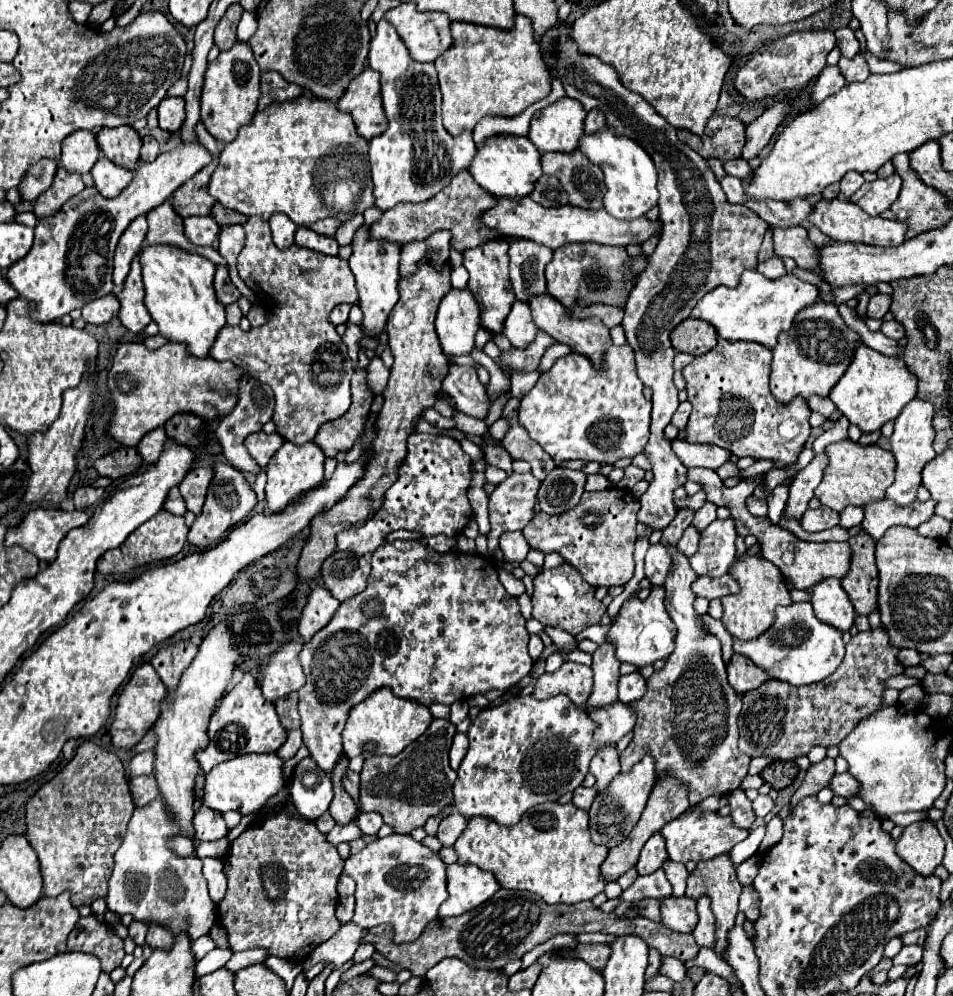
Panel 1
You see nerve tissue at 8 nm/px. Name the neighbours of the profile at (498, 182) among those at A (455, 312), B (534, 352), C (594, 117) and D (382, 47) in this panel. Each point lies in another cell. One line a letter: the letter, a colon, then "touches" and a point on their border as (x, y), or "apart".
A: apart
B: apart
C: apart
D: touches (473, 158)

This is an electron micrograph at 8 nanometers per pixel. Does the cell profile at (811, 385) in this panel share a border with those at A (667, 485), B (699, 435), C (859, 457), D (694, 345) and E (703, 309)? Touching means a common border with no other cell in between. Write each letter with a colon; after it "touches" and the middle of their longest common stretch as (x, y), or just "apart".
A: apart
B: touches (770, 388)
C: apart
D: apart
E: touches (793, 323)

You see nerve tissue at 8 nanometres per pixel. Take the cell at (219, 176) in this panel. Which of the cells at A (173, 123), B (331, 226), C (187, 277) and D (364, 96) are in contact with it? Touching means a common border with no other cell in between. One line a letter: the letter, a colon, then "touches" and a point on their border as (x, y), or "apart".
A: apart
B: touches (323, 219)
C: apart
D: touches (353, 122)

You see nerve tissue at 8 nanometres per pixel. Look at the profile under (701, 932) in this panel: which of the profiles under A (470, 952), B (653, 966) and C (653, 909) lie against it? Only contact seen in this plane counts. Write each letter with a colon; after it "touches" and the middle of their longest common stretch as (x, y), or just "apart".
A: touches (695, 941)
B: apart
C: apart

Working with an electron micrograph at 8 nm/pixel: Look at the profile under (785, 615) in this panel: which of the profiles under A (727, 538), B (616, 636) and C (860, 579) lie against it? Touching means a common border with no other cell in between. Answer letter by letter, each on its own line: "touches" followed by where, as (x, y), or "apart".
A: apart
B: apart
C: apart

